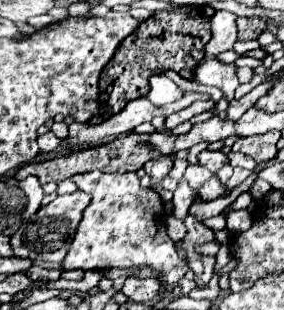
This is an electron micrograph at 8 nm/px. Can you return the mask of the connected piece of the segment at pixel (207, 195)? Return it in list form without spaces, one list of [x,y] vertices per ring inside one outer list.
[[[213,175],[209,181],[202,185],[196,194],[204,201],[213,201],[213,199],[223,197],[223,195],[229,195],[229,191],[227,191],[227,189],[223,187],[223,183]]]

